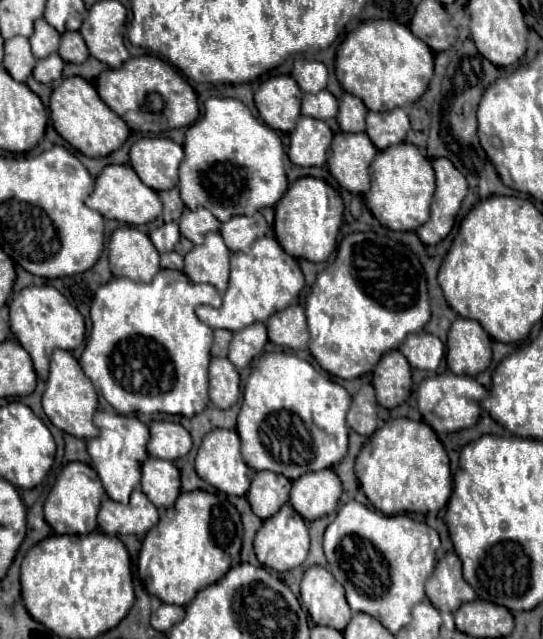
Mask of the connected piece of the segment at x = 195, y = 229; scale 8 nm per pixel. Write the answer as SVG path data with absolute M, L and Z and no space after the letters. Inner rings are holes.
M199 207L197 211L189 211L185 209L181 219L179 219L179 229L181 235L185 239L189 239L193 245L201 245L205 233L209 231L219 231L219 221L203 207Z

